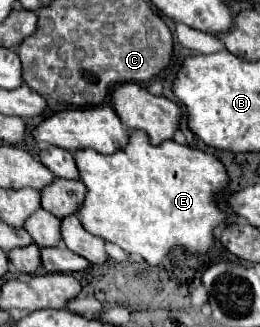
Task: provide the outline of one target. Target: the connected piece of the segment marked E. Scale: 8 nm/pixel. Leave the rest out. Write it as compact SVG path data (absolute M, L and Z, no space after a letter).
M131 130L129 132L129 142L127 142L125 148L121 148L121 150L109 154L109 156L107 154L99 154L99 152L95 152L91 148L87 148L87 150L75 150L75 164L77 164L77 170L79 170L79 178L81 178L81 182L87 188L85 198L83 198L83 202L81 202L79 210L77 210L77 216L81 216L83 228L87 232L91 232L93 236L103 238L105 242L113 242L113 244L121 246L129 254L139 254L151 266L157 266L159 262L163 262L173 246L183 246L189 254L205 254L205 252L209 252L213 248L215 232L225 222L225 212L221 212L219 206L217 206L217 192L227 186L229 178L227 178L225 166L211 152L205 152L205 150L199 150L199 148L191 148L187 144L177 144L175 140L165 140L159 146L151 146L149 138L147 138L147 134L143 134L143 130Z

